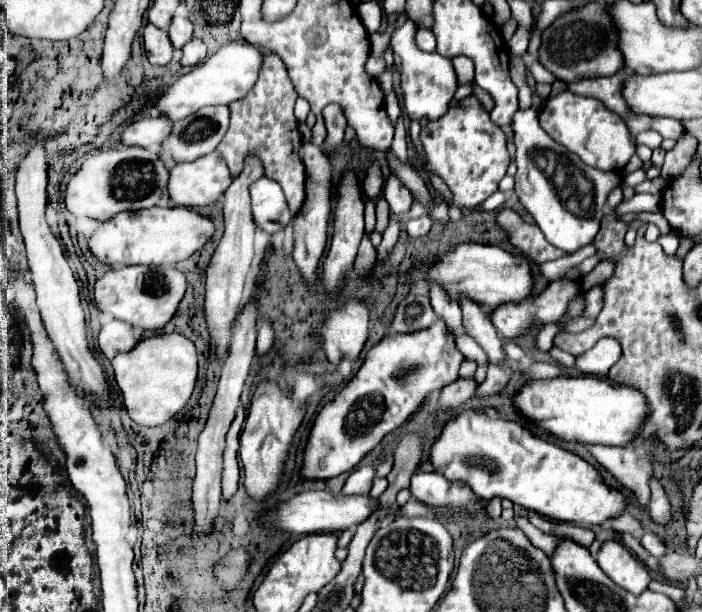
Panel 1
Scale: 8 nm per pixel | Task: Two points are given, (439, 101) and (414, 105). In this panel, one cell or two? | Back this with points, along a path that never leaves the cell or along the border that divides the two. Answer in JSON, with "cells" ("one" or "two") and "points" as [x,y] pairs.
{"cells":"one","points":[[426,102]]}

